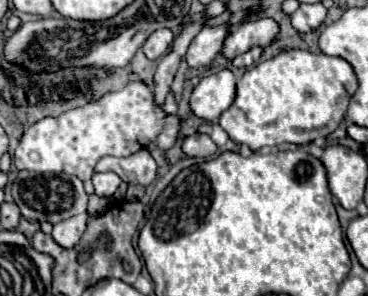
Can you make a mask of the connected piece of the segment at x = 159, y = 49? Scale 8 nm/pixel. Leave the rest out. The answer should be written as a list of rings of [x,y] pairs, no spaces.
[[[156,29],[142,45],[142,51],[148,59],[160,59],[168,53],[170,45],[174,41],[174,33],[168,29]]]

